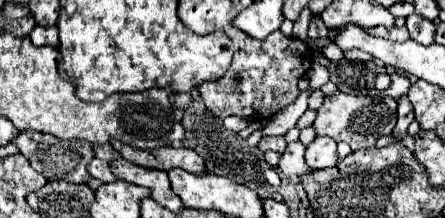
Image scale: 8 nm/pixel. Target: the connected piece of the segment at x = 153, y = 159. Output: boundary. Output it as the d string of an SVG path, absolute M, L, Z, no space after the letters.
M161 147L151 151L139 151L139 165L159 171L171 171L171 169L185 169L189 173L205 173L203 159L185 147Z

